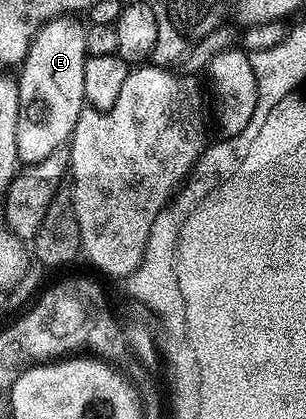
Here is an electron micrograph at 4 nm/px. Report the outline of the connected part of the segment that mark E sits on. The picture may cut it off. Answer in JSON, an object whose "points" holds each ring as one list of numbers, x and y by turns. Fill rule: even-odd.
{"points":[[63,16,45,22,34,37,28,56,20,63,22,74,17,75,20,88,20,116,16,120,16,148,19,163,39,162,44,160,44,156,56,152,56,148,67,145,74,134,76,120,86,106,84,96,84,64,88,57,86,26,78,23,76,19,74,16]]}

